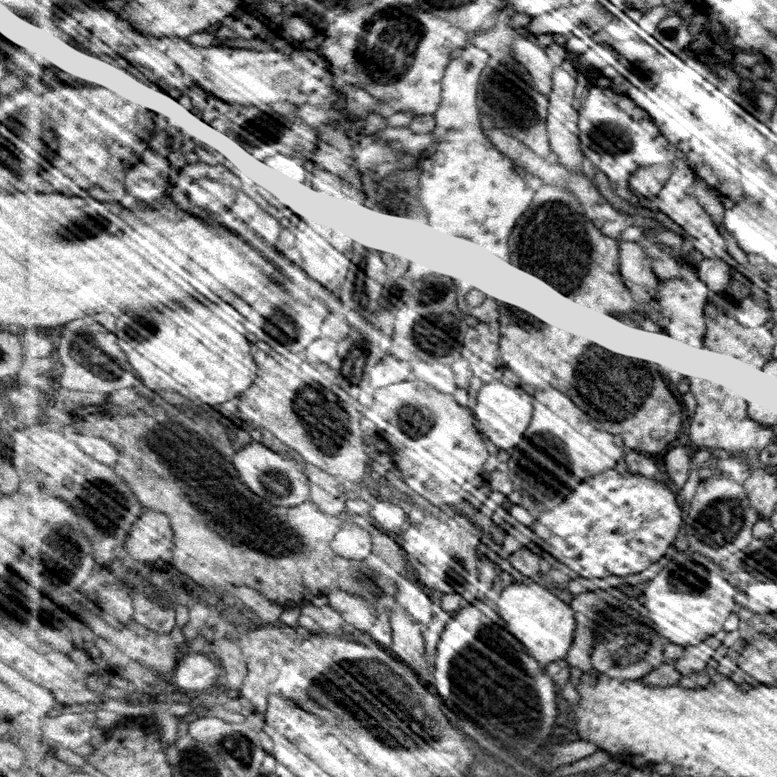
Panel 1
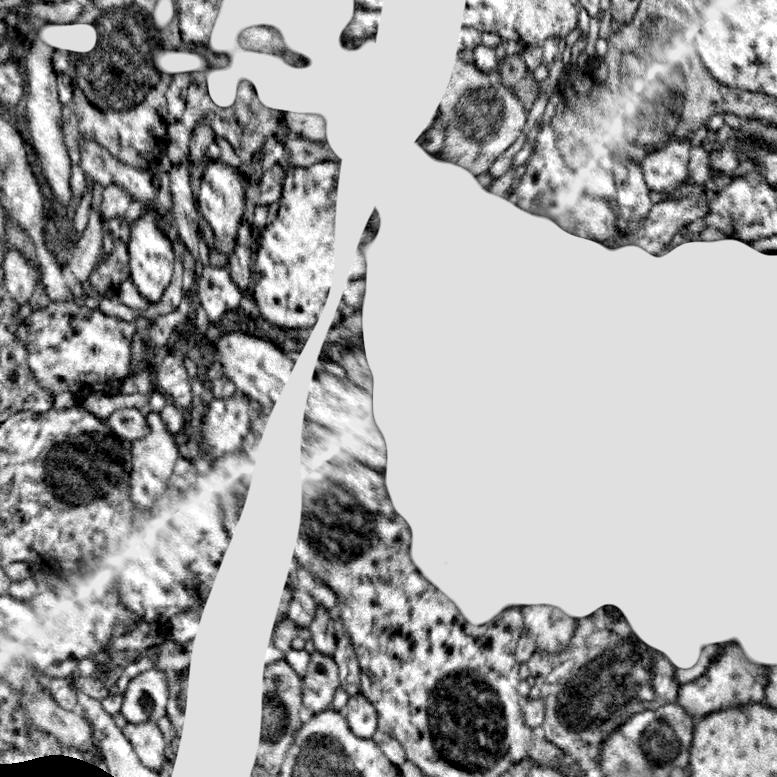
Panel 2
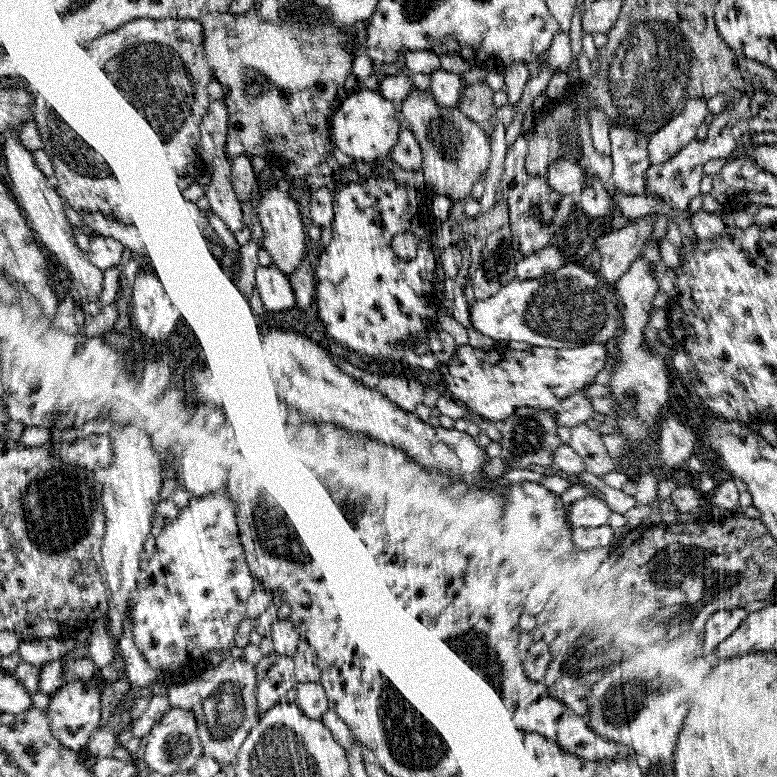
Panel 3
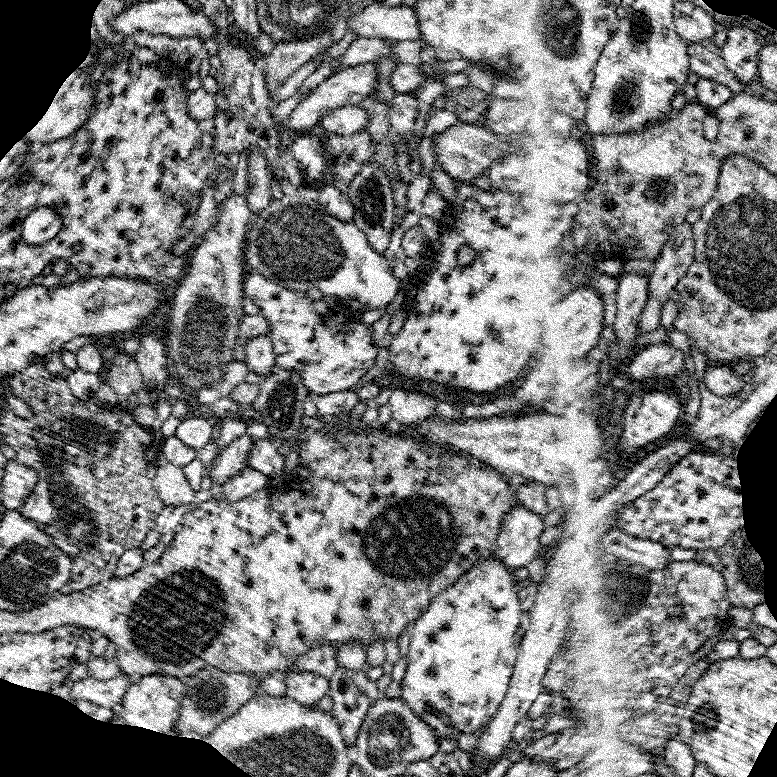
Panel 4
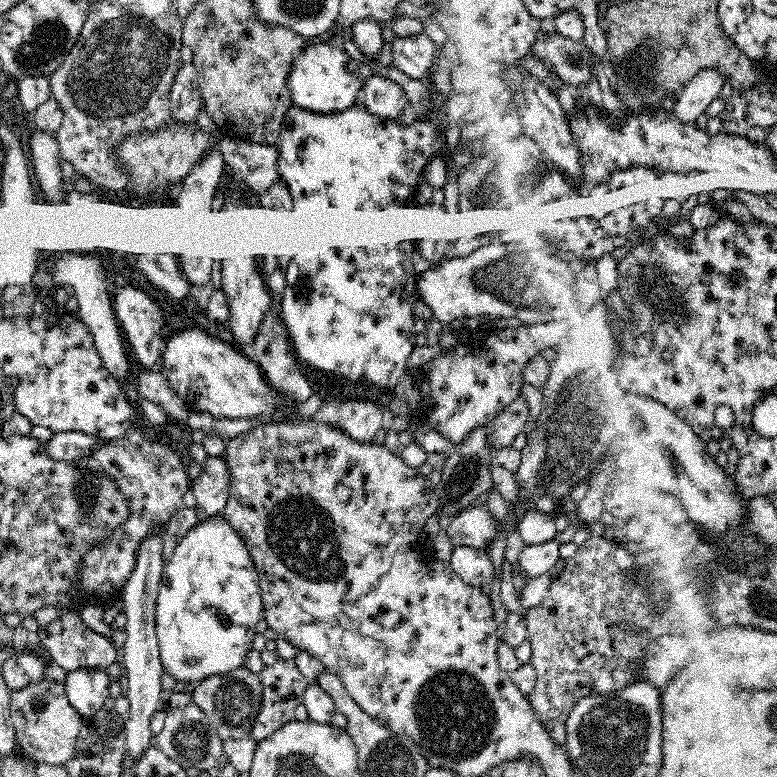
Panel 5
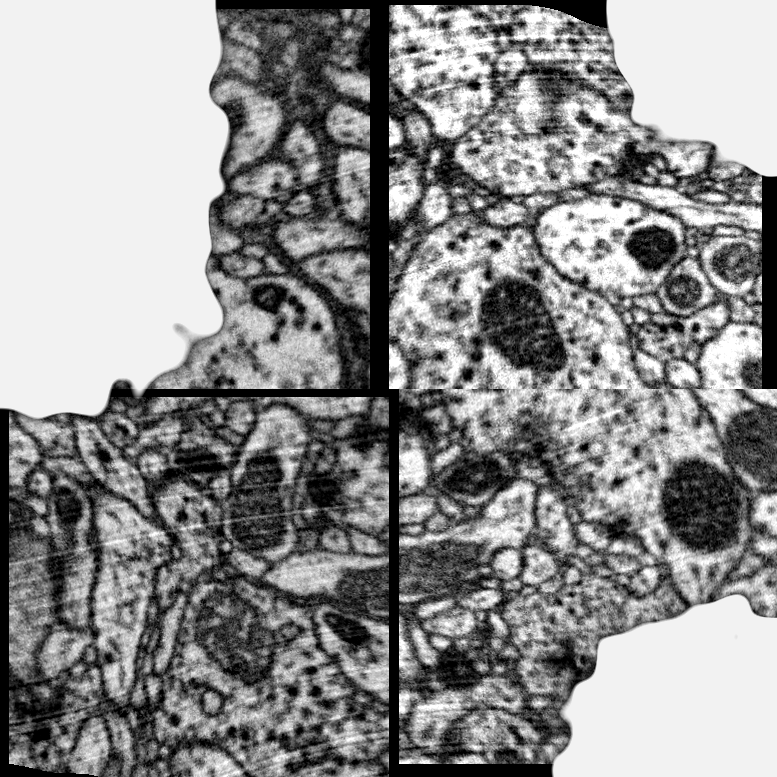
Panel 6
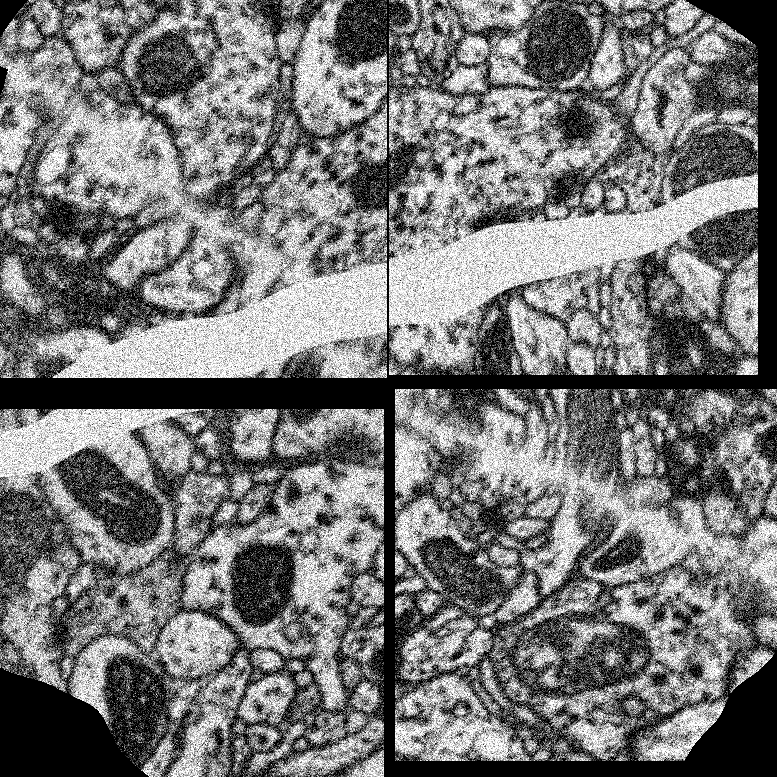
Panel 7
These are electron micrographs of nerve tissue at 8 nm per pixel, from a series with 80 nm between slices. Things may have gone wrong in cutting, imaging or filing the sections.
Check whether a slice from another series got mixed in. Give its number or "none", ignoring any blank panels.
1

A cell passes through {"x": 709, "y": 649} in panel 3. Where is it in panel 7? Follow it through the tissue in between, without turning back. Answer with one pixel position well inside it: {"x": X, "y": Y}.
{"x": 701, "y": 284}

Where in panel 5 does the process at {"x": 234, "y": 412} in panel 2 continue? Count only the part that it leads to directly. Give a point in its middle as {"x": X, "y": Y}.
{"x": 211, "y": 491}

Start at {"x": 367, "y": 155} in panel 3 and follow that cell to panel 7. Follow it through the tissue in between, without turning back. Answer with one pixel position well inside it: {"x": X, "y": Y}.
{"x": 192, "y": 644}

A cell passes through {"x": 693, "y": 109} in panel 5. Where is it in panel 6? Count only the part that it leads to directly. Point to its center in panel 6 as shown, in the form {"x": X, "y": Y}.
{"x": 63, "y": 647}

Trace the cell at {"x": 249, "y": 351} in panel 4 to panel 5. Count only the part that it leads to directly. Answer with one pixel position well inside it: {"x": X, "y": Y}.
{"x": 503, "y": 431}

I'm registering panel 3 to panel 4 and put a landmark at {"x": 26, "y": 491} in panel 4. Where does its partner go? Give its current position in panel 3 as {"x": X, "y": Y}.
{"x": 701, "y": 633}

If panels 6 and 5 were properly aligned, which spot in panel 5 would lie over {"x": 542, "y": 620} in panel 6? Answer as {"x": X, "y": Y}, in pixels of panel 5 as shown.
{"x": 590, "y": 577}

